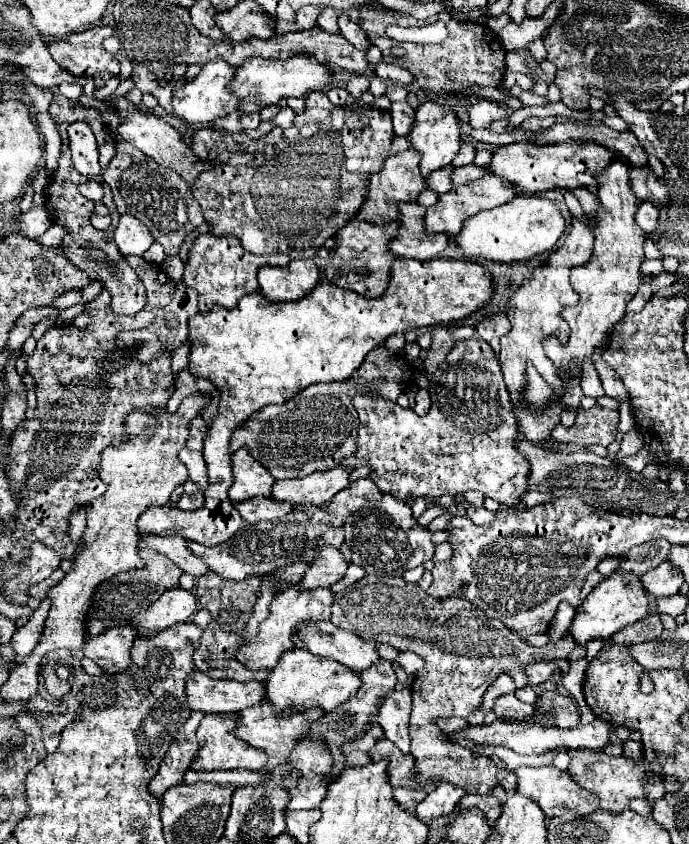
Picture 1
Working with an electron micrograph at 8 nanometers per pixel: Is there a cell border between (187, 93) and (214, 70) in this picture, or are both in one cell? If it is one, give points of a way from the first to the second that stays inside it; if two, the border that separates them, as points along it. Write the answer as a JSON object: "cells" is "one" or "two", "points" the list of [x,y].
{"cells":"one","points":[[201,84]]}

